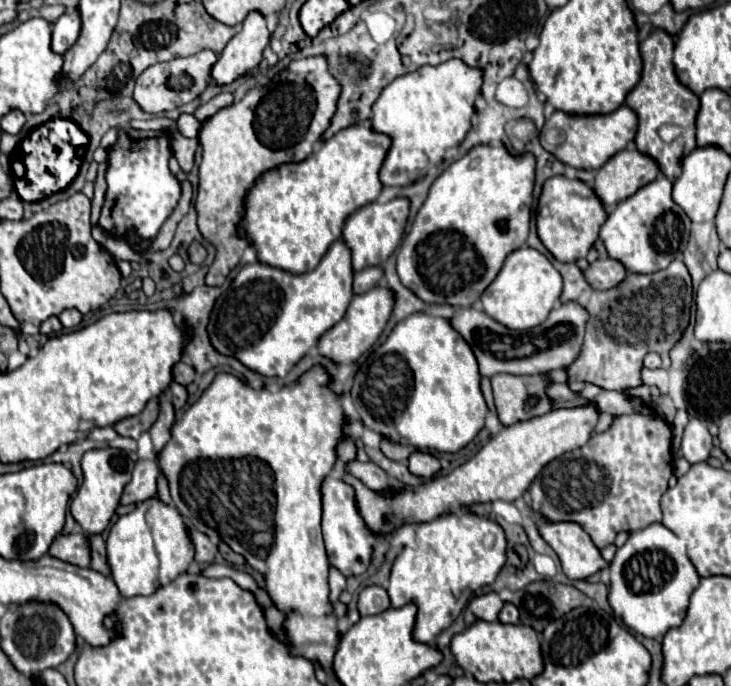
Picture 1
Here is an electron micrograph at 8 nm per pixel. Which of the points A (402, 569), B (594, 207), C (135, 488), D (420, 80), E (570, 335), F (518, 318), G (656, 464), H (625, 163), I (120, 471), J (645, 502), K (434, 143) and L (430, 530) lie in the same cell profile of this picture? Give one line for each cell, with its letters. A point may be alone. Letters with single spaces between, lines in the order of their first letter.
A L
B
C
D K
E
F
G J
H
I

